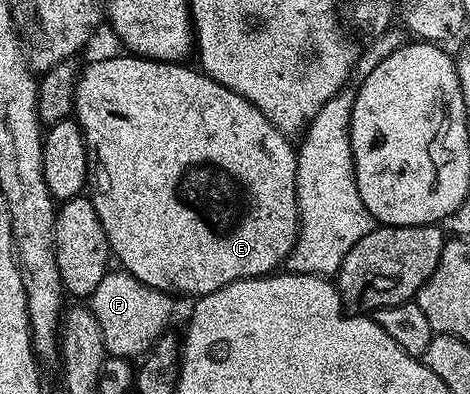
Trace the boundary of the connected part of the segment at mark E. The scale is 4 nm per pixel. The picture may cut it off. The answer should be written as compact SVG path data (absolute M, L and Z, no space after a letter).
M121 53L125 55L113 55L110 59L97 59L89 68L82 70L77 77L77 96L73 98L73 109L75 118L82 131L85 132L85 148L89 150L89 165L91 168L91 198L95 205L95 213L99 213L99 221L103 225L103 233L107 233L107 241L109 249L114 260L117 259L120 266L129 275L135 276L143 285L147 285L151 289L159 289L168 293L170 296L178 297L177 295L193 295L192 297L200 297L202 295L210 295L215 293L215 289L223 289L223 285L231 285L240 279L260 279L270 273L276 272L282 266L293 251L293 246L297 243L298 237L298 211L296 201L296 171L297 171L297 154L295 147L289 143L290 136L281 132L269 118L259 109L255 109L255 105L251 105L251 101L247 101L243 97L239 97L239 93L235 93L231 89L227 89L223 85L219 85L208 75L200 70L192 71L189 67L181 67L180 62L163 63L159 59L147 59L132 53Z

